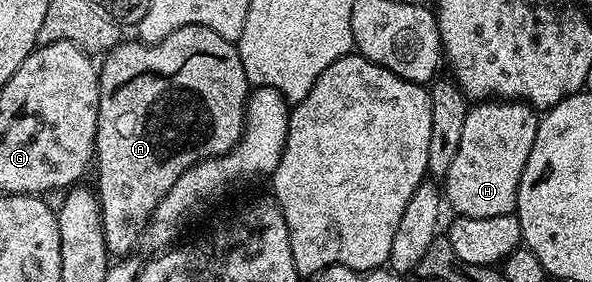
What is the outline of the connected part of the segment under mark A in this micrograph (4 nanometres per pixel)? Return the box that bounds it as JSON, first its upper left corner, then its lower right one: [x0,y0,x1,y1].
[93,25,249,259]

